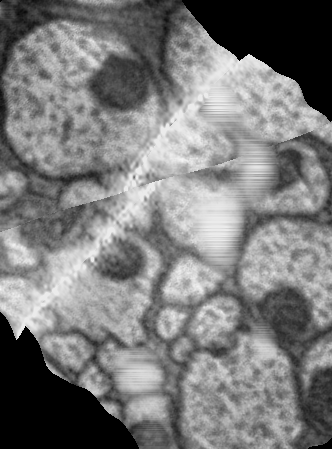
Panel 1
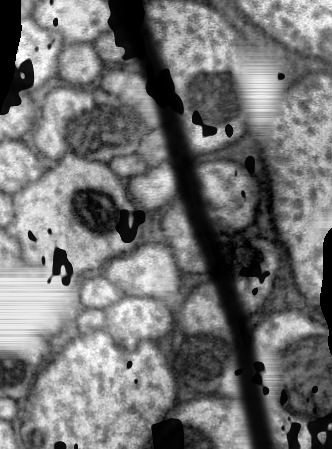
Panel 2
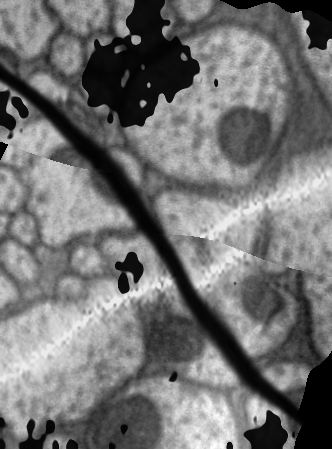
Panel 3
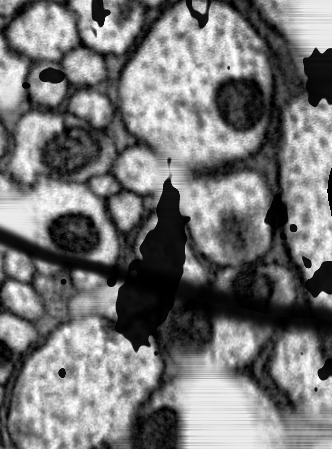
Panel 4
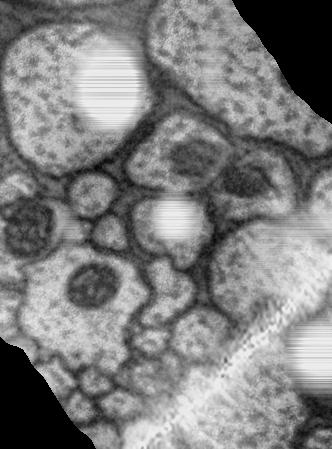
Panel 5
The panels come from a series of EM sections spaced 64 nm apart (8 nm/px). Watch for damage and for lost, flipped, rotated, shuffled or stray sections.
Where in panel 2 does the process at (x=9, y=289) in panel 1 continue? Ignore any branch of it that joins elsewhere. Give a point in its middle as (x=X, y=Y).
(x=12, y=167)

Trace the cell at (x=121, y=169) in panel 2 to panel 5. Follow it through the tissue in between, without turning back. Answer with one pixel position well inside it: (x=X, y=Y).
(x=80, y=231)

